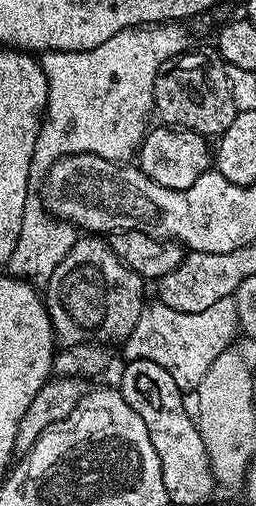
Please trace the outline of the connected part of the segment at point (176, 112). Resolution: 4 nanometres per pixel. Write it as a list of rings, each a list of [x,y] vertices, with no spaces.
[[[190,54],[169,59],[156,73],[153,110],[169,128],[195,131],[205,137],[223,135],[239,112],[232,101],[229,70],[217,58]]]

